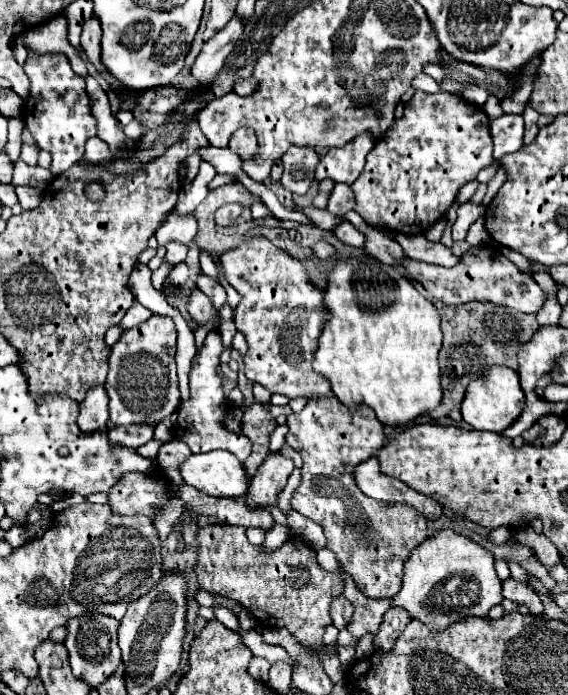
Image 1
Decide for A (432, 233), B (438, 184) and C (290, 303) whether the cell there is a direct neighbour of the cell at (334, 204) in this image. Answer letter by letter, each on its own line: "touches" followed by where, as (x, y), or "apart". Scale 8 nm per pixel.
A: apart
B: touches (353, 196)
C: apart

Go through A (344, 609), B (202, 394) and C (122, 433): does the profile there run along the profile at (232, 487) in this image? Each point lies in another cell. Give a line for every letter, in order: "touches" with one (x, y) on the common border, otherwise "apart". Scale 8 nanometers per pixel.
A: apart
B: touches (220, 449)
C: apart

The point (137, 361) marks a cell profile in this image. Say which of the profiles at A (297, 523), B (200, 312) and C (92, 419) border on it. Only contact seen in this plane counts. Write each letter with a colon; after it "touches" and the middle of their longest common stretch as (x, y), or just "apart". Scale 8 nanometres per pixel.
A: apart
B: apart
C: touches (108, 402)

